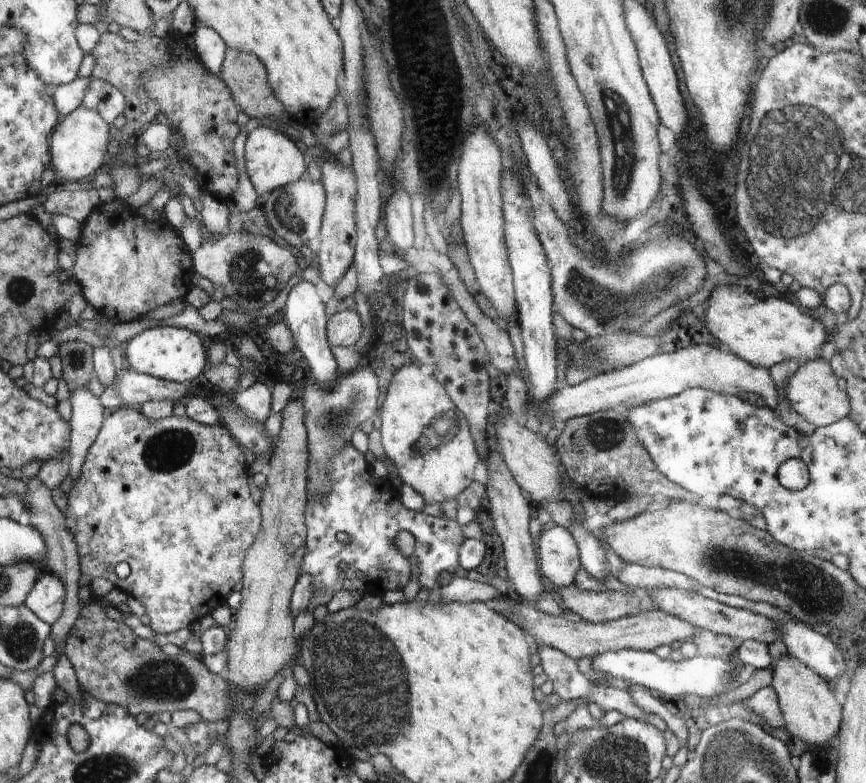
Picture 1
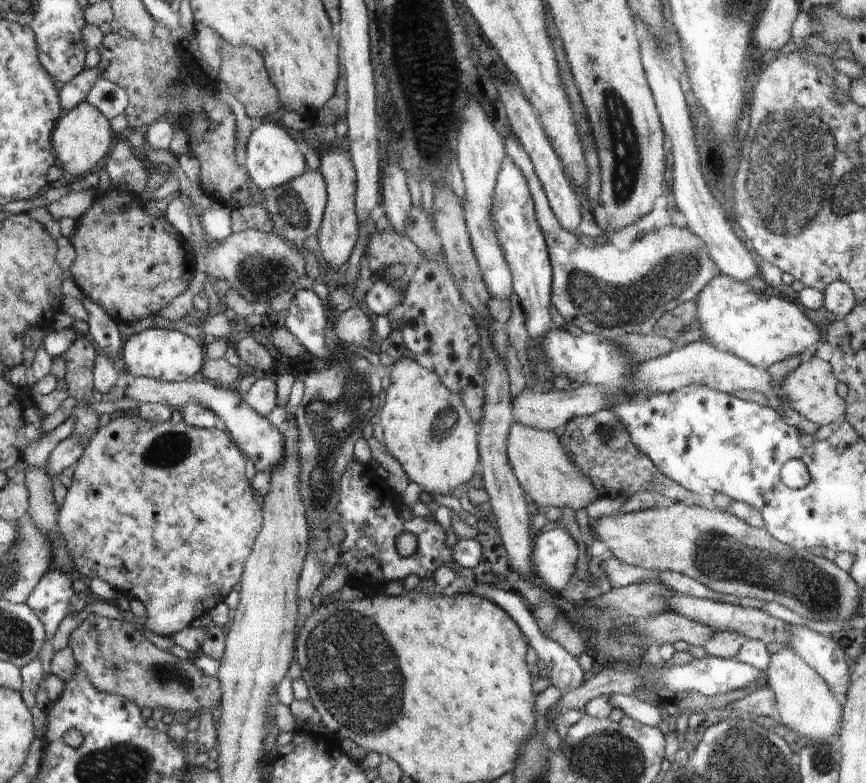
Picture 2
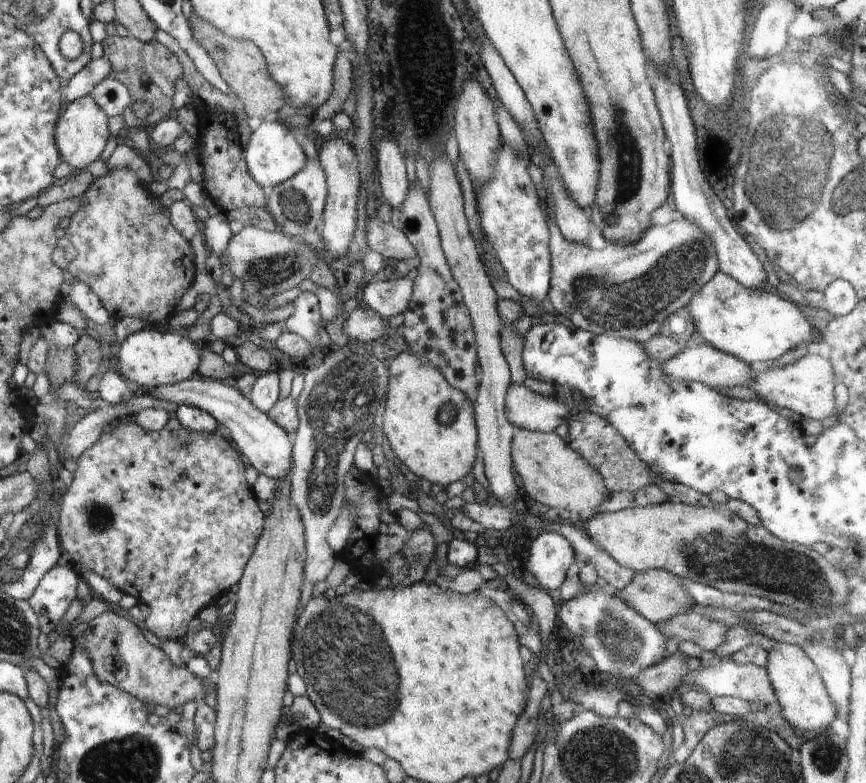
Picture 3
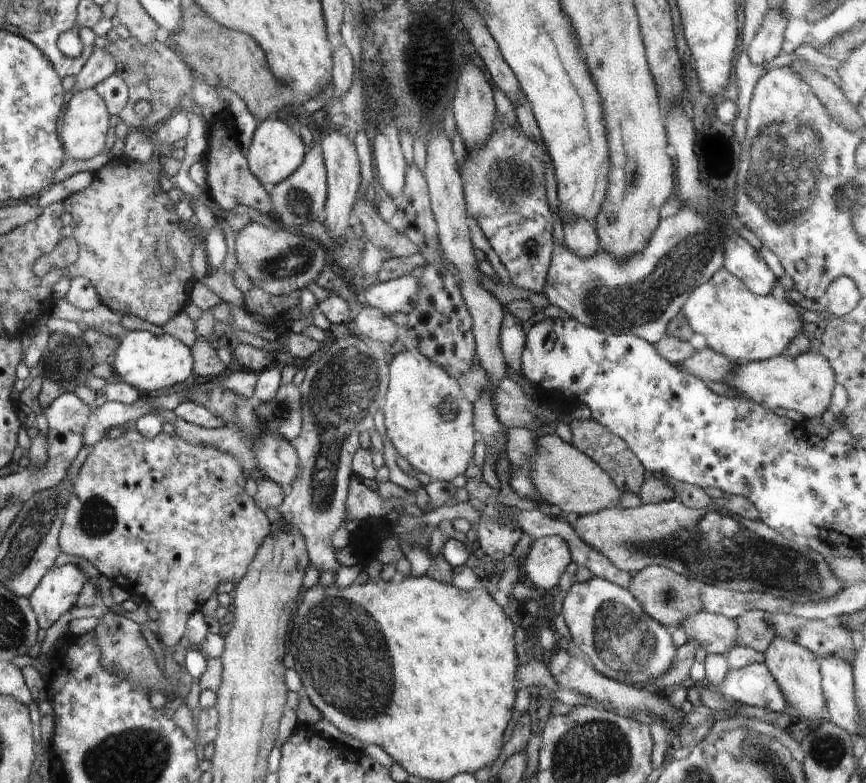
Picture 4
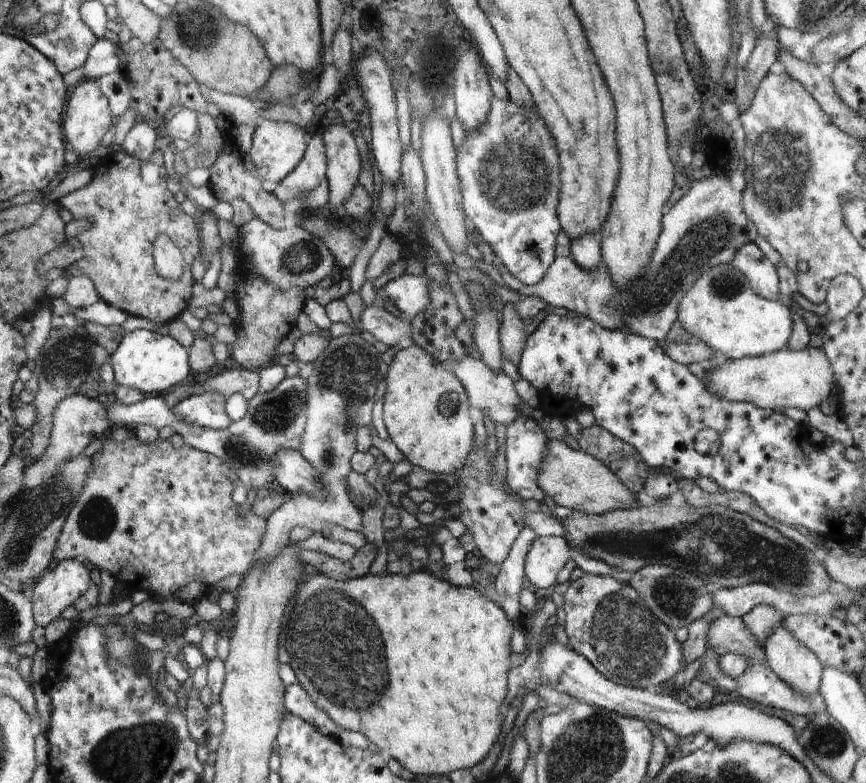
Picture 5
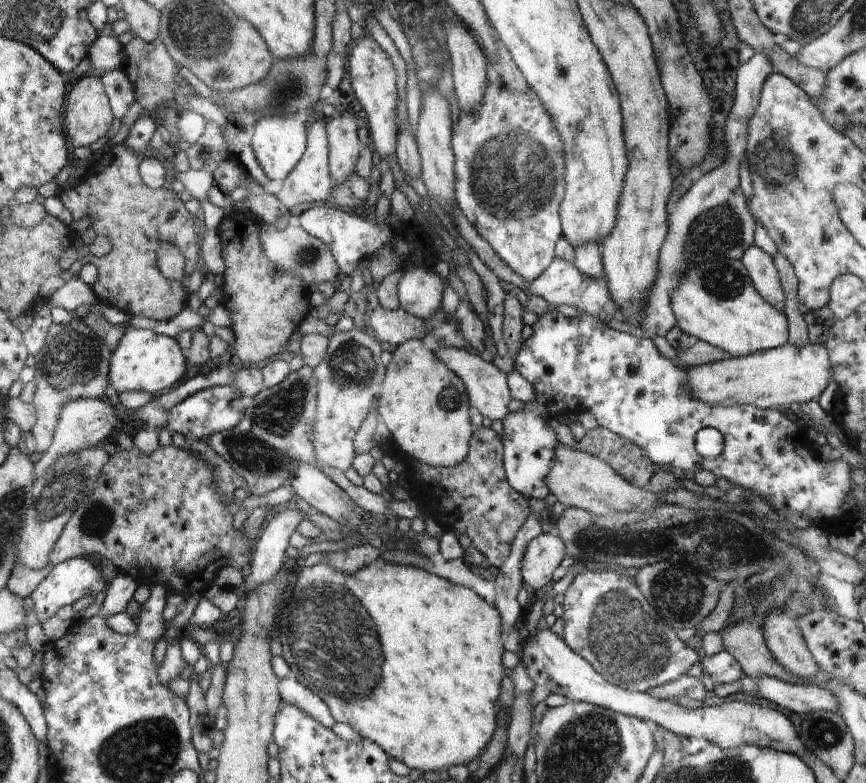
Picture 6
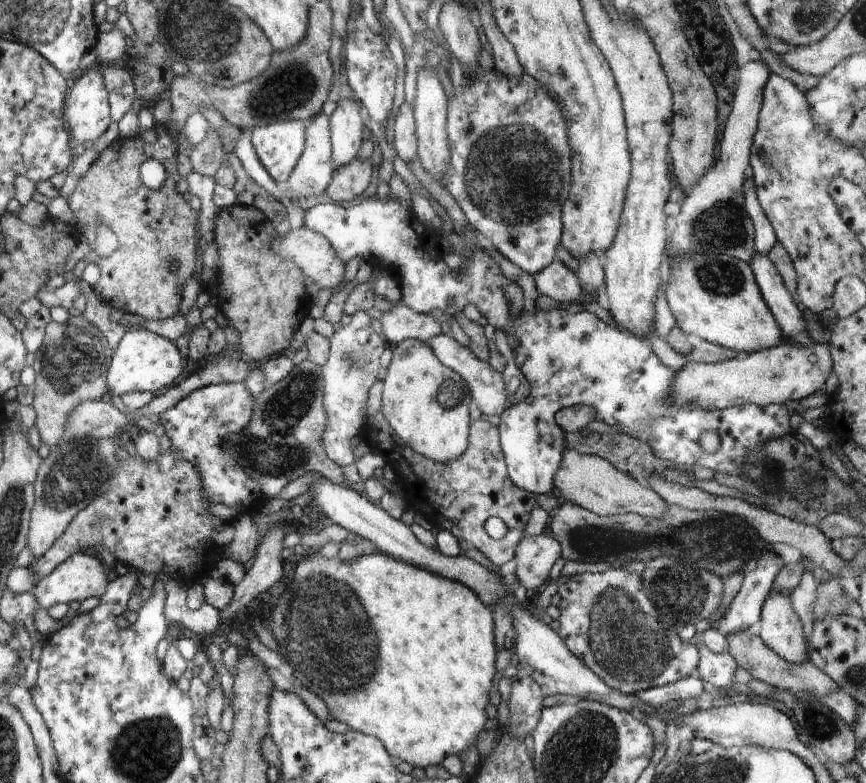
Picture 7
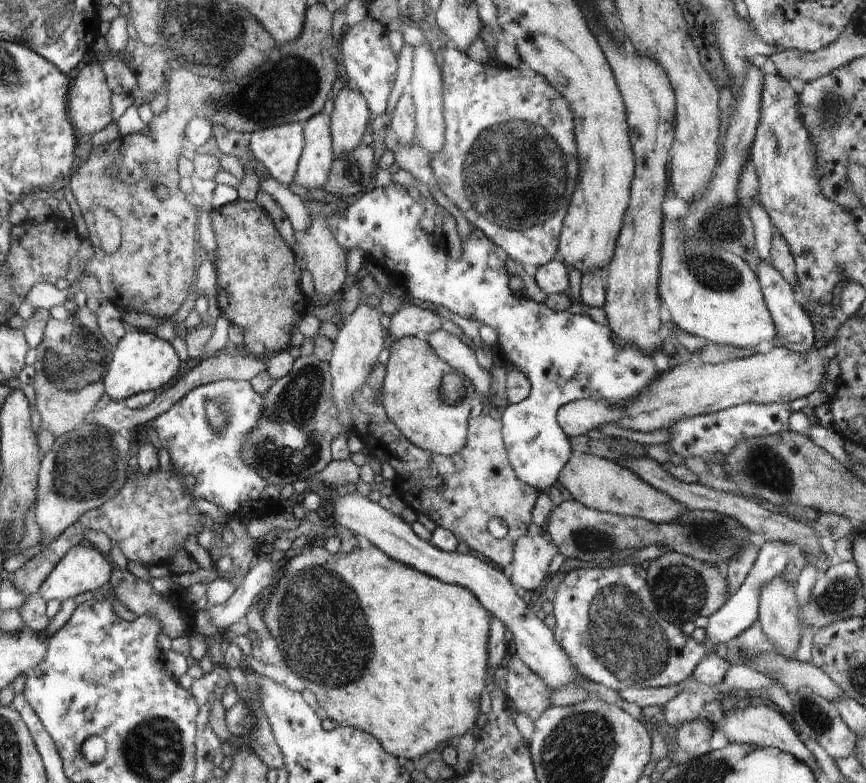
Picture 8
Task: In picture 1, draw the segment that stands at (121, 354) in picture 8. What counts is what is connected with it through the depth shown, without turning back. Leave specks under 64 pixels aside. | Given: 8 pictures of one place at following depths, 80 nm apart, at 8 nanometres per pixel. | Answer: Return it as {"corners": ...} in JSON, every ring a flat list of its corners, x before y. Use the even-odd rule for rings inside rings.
{"corners":[[158,326,143,330,128,341,126,358,130,368,137,373,183,384,192,382,206,368,206,350,202,340,194,332,176,327]]}

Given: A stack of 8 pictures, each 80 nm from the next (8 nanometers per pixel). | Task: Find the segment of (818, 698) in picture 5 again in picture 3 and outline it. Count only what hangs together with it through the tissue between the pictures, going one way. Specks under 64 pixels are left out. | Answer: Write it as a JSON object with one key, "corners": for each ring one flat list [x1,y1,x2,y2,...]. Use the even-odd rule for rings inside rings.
{"corners":[[732,658,722,659,715,665,703,665,698,672,691,672,683,679,683,687,681,690,688,688,696,688,706,692,709,696,718,695,721,697,738,697,744,701,759,703,760,705,774,704,777,701,775,690,773,689,771,680,769,679,765,667,755,664,740,665]]}

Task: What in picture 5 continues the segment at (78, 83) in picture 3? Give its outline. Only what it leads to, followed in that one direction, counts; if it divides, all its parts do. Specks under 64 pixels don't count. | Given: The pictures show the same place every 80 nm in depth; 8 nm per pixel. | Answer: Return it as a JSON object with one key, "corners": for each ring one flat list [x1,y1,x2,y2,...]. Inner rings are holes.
{"corners":[[98,39,86,60,83,79,97,81,111,72,119,71,121,59,117,52,118,44,108,39]]}

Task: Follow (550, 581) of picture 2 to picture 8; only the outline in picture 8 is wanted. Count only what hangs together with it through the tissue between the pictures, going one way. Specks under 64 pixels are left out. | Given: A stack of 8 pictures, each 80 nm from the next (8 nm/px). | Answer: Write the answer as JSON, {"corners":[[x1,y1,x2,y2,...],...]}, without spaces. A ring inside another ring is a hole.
{"corners":[[545,533,521,536,514,543,514,560,507,571,508,578,517,588,526,592,536,590,548,575,548,566,557,553,555,544]]}

